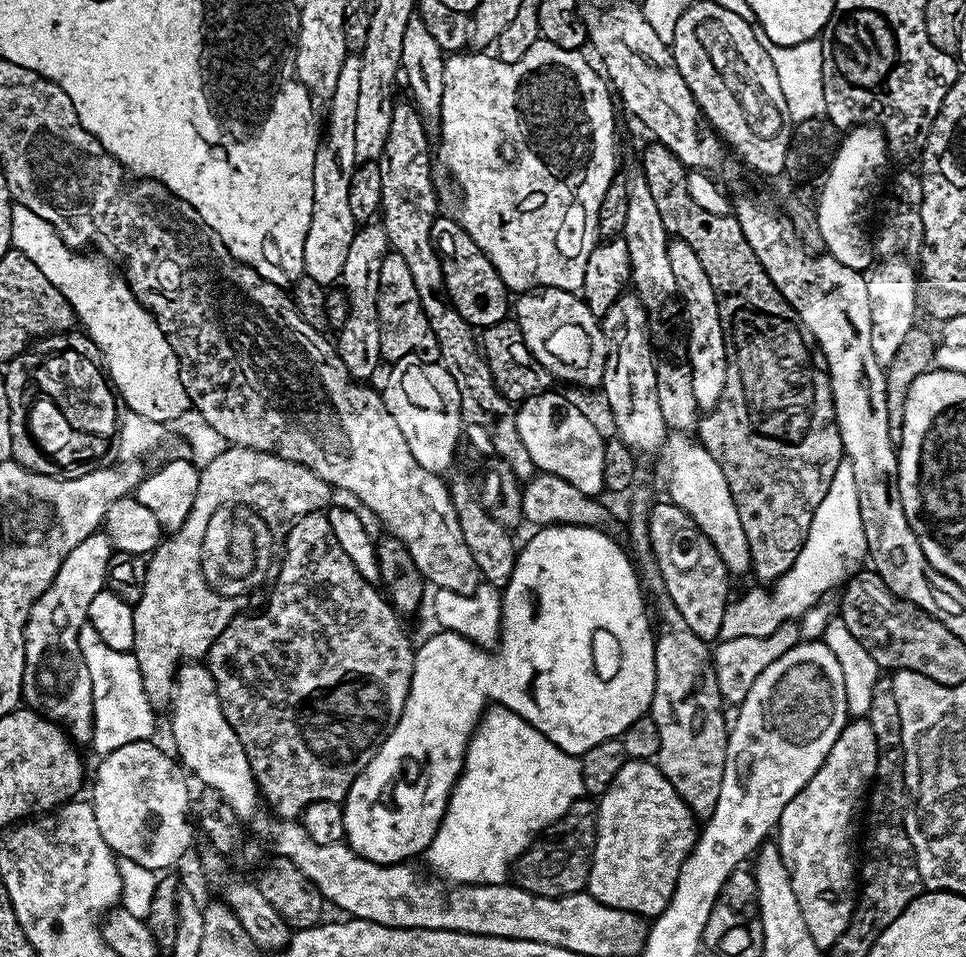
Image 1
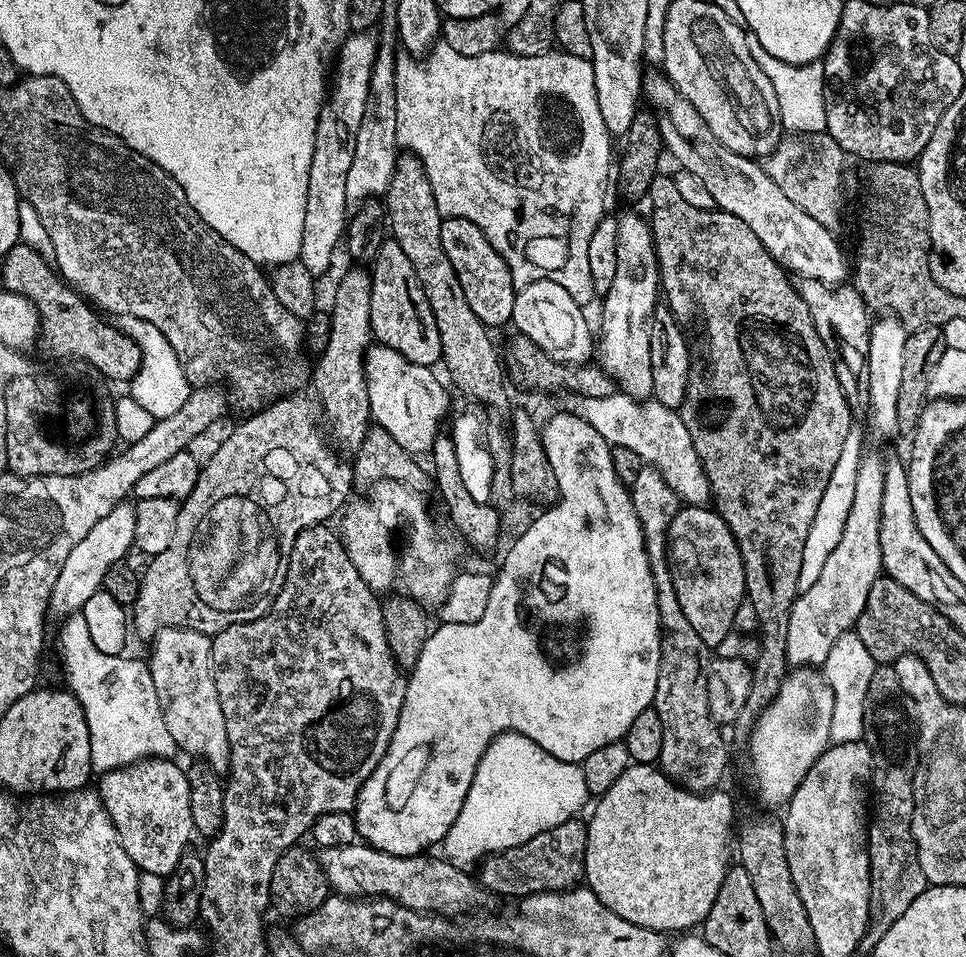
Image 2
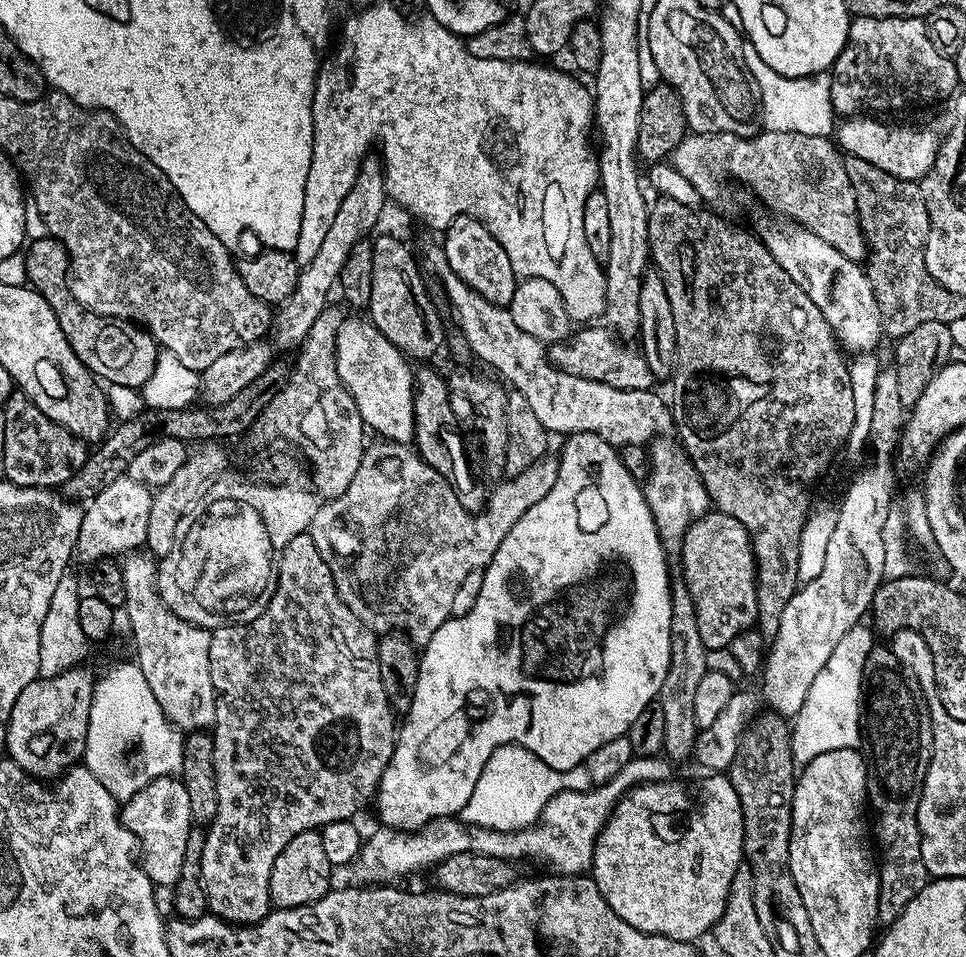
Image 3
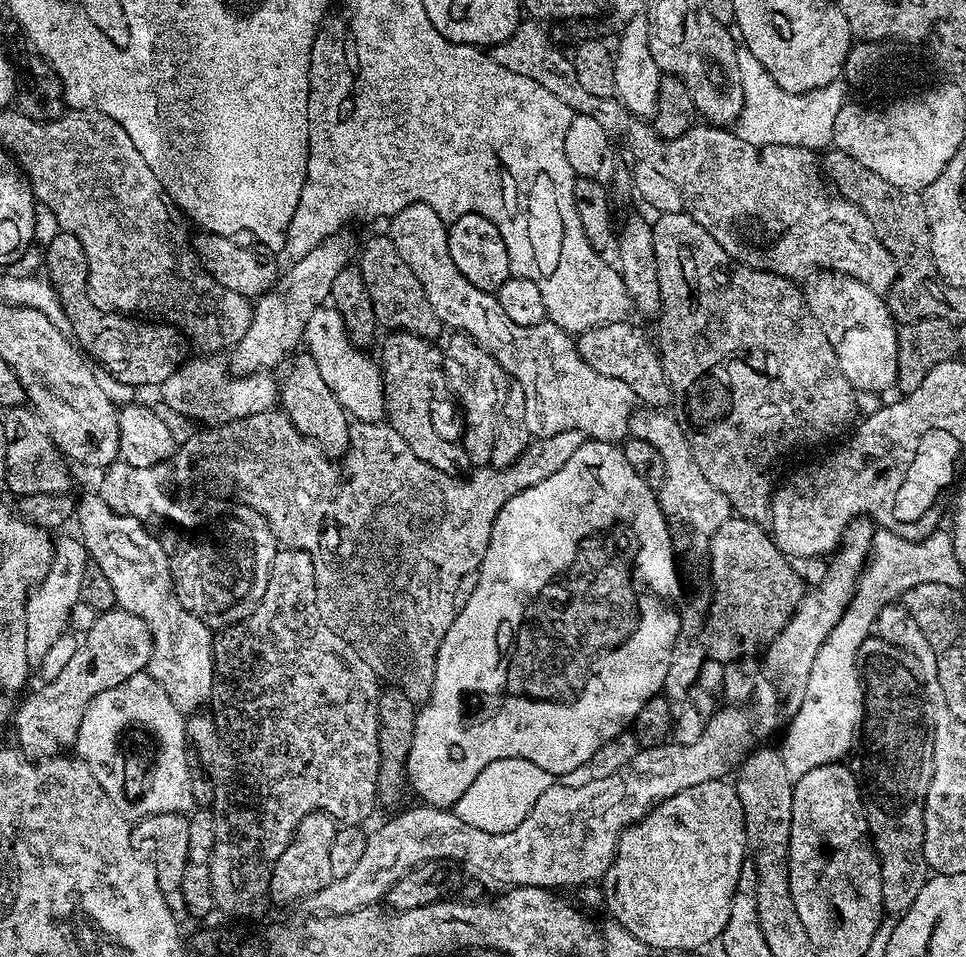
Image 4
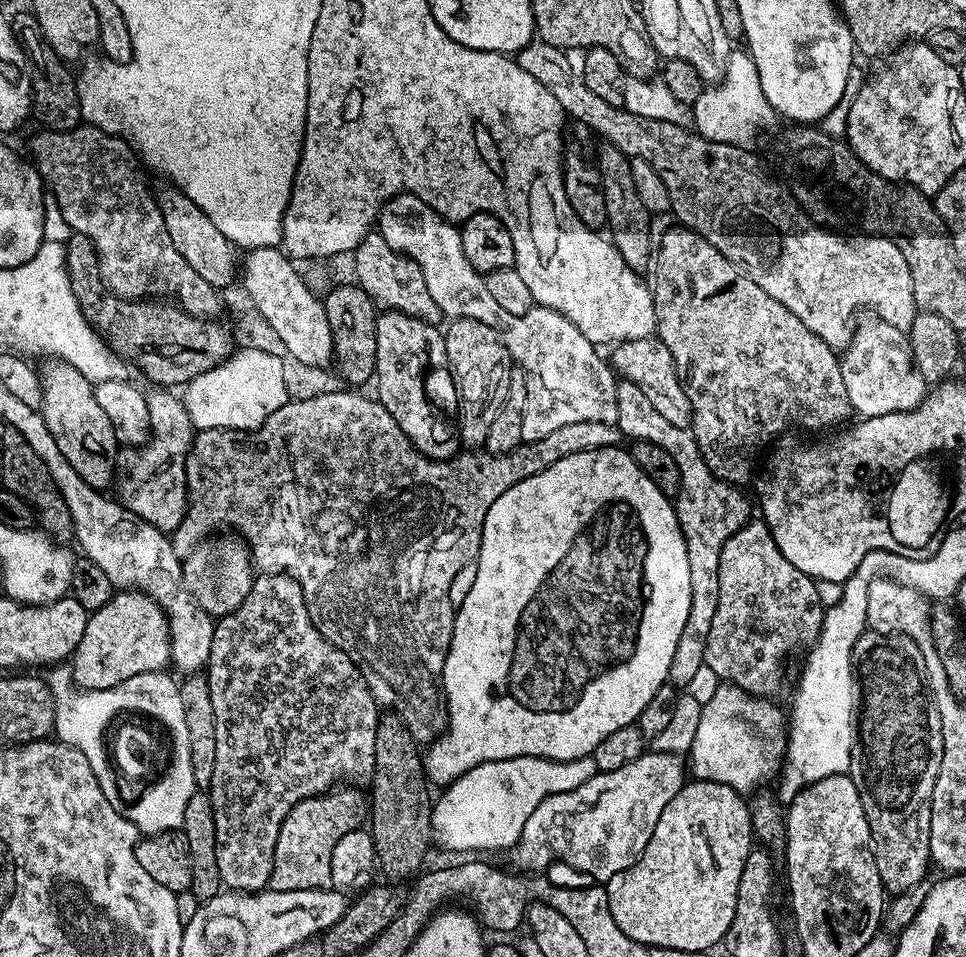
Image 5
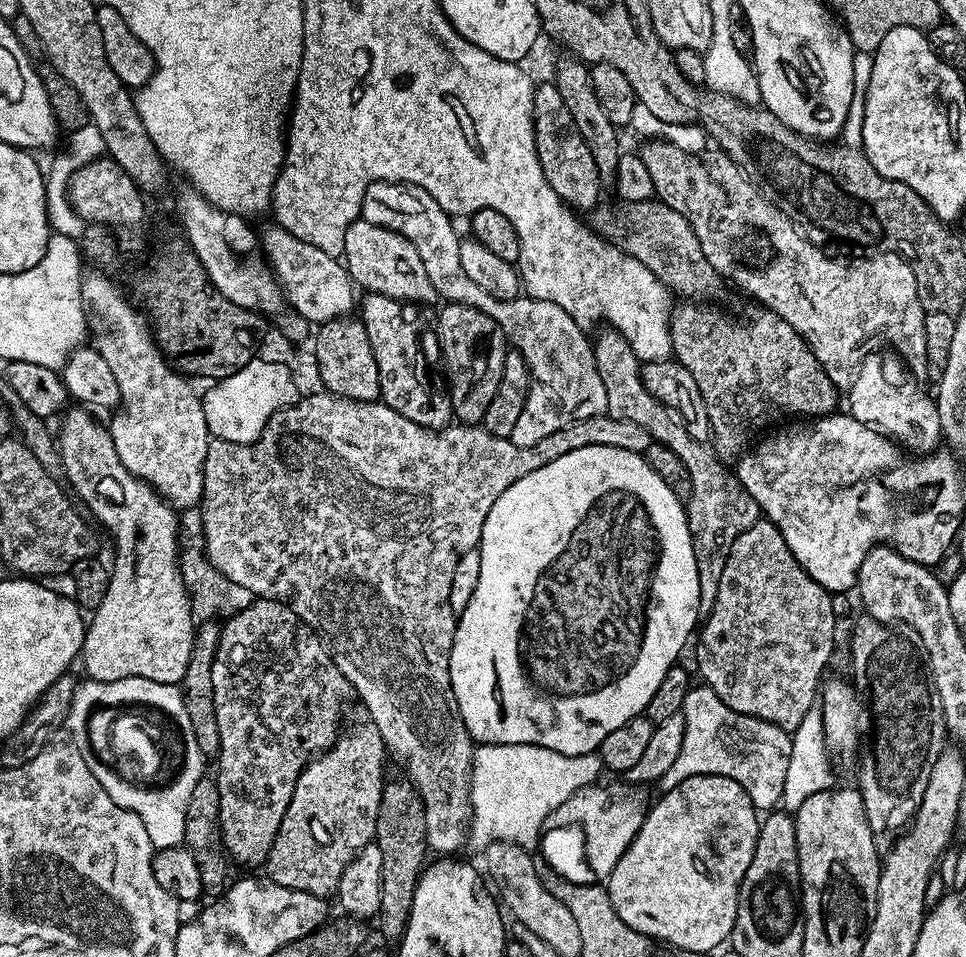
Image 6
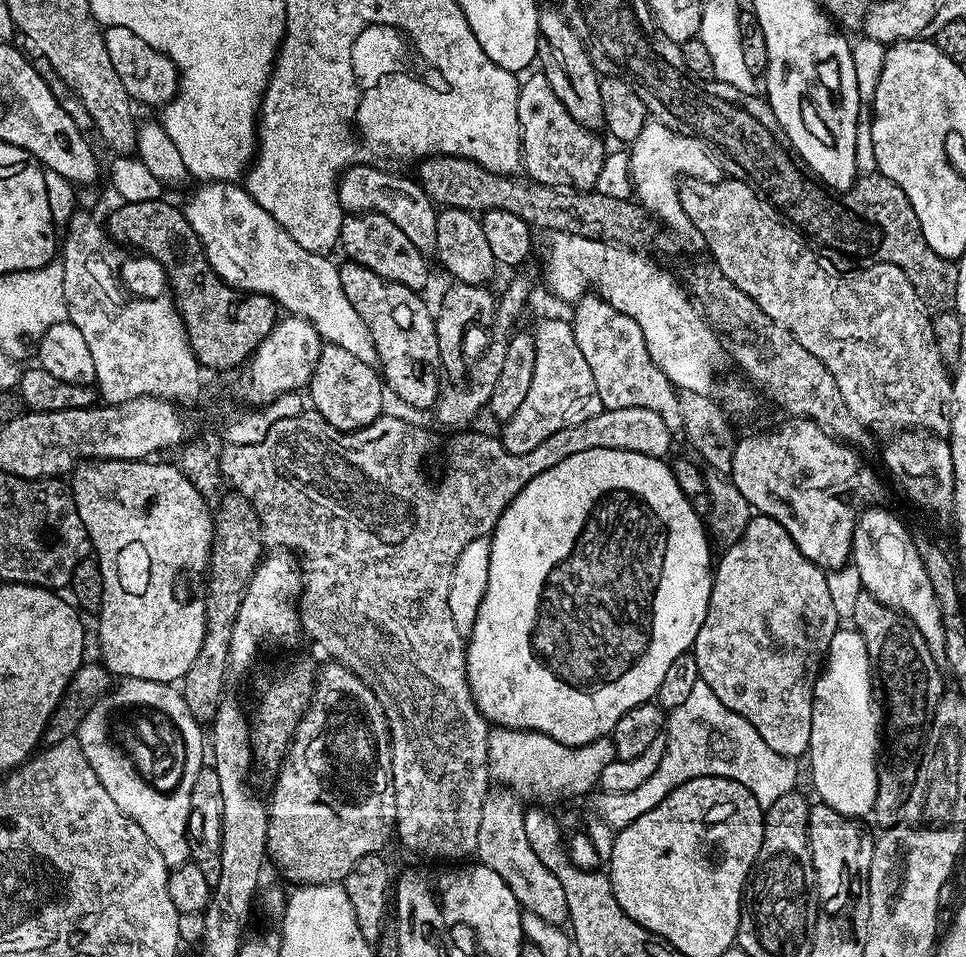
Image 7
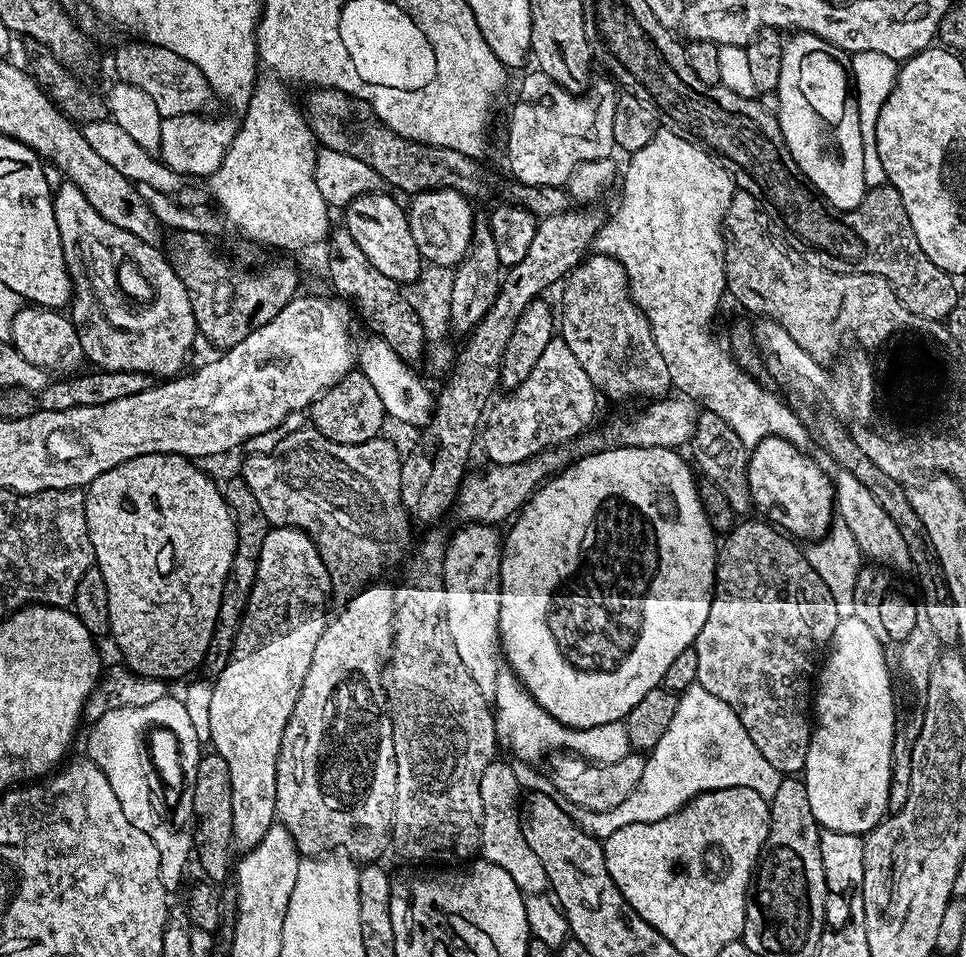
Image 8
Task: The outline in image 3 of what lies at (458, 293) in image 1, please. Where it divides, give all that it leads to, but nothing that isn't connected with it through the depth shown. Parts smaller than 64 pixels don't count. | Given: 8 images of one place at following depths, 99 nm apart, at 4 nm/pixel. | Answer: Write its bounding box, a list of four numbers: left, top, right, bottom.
[442,216,518,308]

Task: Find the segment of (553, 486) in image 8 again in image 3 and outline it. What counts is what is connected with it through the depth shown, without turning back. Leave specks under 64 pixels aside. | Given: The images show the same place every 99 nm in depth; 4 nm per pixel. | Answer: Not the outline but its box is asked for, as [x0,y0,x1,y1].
[374,432,670,832]

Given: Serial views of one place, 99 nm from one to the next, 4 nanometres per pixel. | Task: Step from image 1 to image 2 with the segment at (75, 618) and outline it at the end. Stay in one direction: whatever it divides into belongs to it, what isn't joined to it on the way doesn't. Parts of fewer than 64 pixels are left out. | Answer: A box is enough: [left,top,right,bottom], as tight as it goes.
[48,502,136,617]

